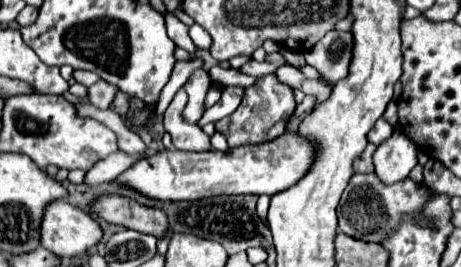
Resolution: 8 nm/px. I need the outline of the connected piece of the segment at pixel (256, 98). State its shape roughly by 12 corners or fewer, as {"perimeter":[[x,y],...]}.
{"perimeter":[[264,75],[216,123],[230,147],[286,133],[292,89]]}

